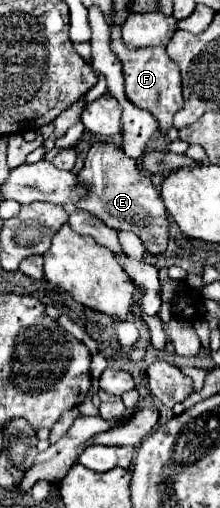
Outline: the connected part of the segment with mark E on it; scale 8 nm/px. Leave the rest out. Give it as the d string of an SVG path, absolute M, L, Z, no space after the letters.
M97 142L91 146L85 168L79 172L79 178L87 182L89 192L83 202L77 202L77 208L91 210L99 220L103 220L113 230L135 232L149 254L161 254L167 248L169 240L169 218L163 206L163 200L153 186L147 174L141 174L135 160L127 158L119 146L113 142Z

